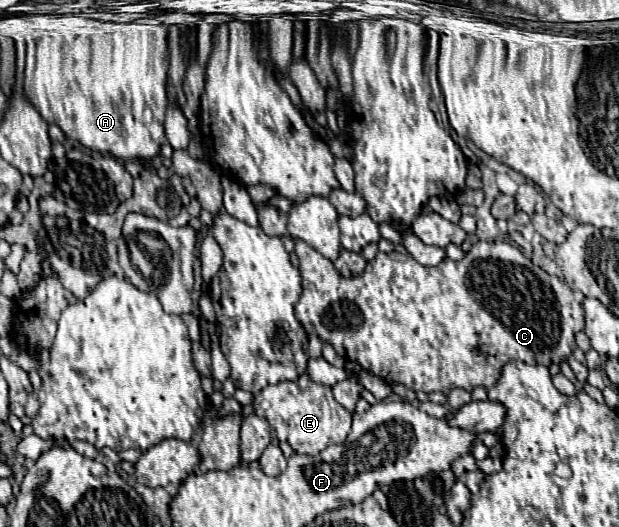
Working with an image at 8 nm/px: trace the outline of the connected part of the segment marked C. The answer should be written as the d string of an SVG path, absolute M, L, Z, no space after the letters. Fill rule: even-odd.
M295 240L295 254L299 256L299 272L303 276L303 294L295 306L295 314L301 318L307 310L311 326L305 328L313 330L333 348L337 334L343 334L343 340L347 338L353 344L353 348L347 344L345 352L365 370L389 384L403 384L415 392L441 392L447 396L453 388L467 392L475 386L491 388L501 378L503 366L511 360L543 366L551 362L561 364L571 356L575 330L585 326L585 312L575 300L573 290L557 276L549 276L535 266L517 246L507 242L477 242L463 260L453 262L445 258L443 264L431 268L421 266L409 254L379 252L367 262L365 284L363 274L343 278L331 260L303 240Z

